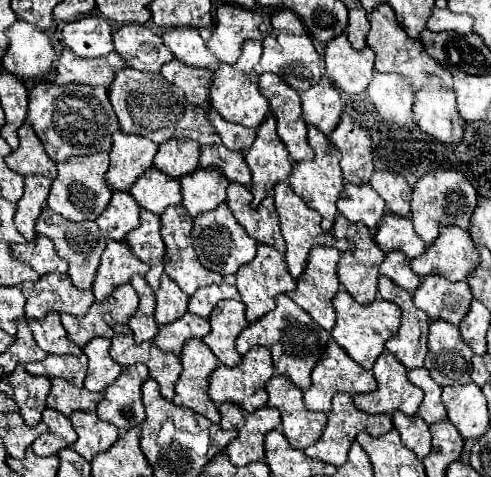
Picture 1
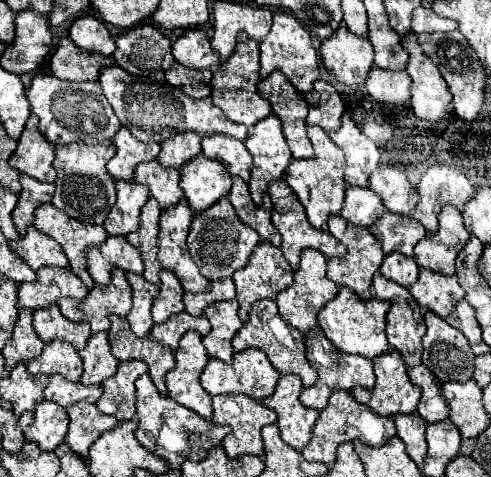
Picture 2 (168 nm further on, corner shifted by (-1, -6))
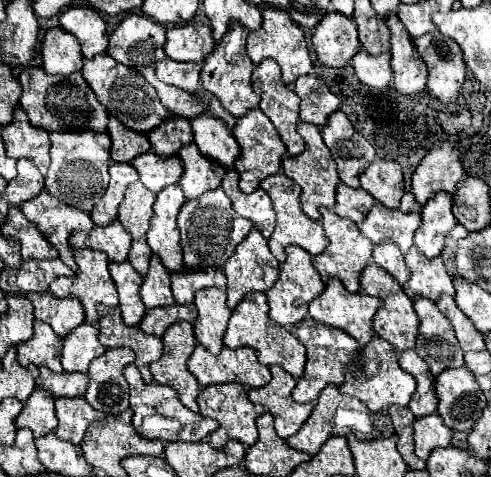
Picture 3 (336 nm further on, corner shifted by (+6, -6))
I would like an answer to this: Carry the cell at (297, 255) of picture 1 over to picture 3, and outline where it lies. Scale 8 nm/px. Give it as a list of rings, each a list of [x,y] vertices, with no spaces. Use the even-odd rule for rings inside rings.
[[[281,172],[265,178],[265,180],[261,182],[261,188],[269,194],[269,198],[271,198],[271,202],[273,202],[275,216],[277,216],[275,232],[273,232],[273,236],[269,238],[269,248],[271,248],[273,256],[275,256],[279,262],[283,262],[283,260],[287,258],[285,248],[291,246],[291,244],[301,246],[301,248],[307,250],[311,256],[321,254],[321,252],[327,248],[329,240],[327,240],[321,224],[309,220],[309,218],[301,212],[301,206],[299,206],[299,192],[301,192],[301,188],[297,188],[297,184],[295,184],[291,178],[287,178],[285,174],[281,174]]]

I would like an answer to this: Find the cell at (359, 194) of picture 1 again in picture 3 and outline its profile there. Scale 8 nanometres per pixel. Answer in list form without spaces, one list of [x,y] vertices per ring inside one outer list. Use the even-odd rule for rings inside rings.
[[[347,184],[337,186],[337,204],[335,204],[335,214],[353,220],[355,224],[361,224],[373,206],[375,198],[363,190],[363,188],[351,188]]]

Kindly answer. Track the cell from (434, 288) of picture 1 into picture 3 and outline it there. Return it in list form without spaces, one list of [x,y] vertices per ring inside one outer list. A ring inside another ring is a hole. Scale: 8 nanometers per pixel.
[[[415,246],[405,256],[407,268],[409,268],[409,280],[405,282],[403,290],[411,298],[429,298],[439,300],[441,294],[455,296],[455,288],[451,282],[451,276],[447,274],[441,258],[425,258]]]

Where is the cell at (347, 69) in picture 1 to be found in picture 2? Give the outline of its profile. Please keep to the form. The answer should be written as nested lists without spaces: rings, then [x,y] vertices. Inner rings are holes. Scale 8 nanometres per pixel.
[[[342,22],[338,32],[334,32],[328,40],[322,42],[320,58],[322,58],[322,64],[326,66],[326,70],[330,74],[334,74],[340,82],[360,84],[368,76],[368,38],[348,32],[348,28],[344,28],[344,22]]]

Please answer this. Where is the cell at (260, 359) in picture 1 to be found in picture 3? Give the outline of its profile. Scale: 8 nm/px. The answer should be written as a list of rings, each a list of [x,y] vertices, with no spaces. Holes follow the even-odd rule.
[[[197,346],[187,360],[187,368],[201,386],[239,382],[247,388],[261,388],[271,380],[269,368],[261,366],[255,352],[245,346],[235,350],[223,348],[219,356]]]

